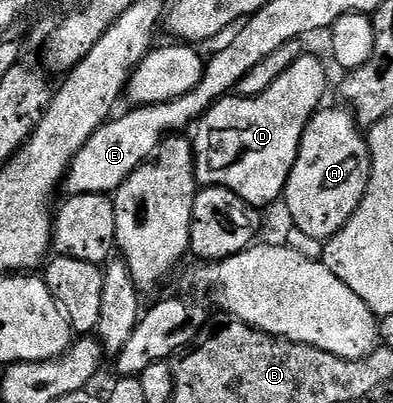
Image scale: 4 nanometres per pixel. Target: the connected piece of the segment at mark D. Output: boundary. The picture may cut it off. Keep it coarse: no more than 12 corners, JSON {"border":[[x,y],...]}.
{"border":[[327,69],[222,97],[194,130],[196,182],[278,202]]}

